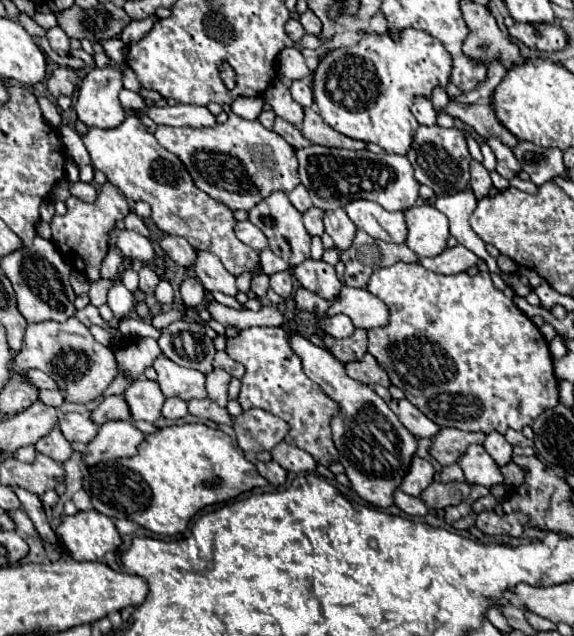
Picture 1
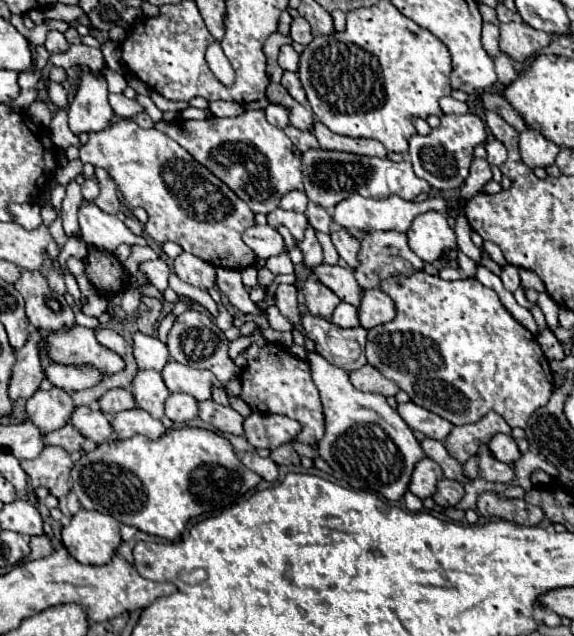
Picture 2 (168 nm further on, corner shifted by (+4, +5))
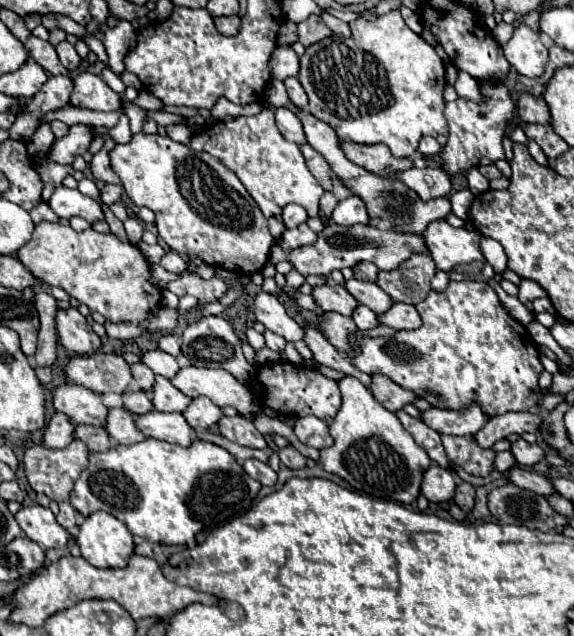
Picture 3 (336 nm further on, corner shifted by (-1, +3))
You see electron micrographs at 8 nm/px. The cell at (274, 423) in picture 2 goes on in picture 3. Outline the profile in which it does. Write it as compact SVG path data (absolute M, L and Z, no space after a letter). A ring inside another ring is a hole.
M316 416L298 418L294 432L302 444L312 446L316 450L322 450L322 448L328 448L334 444L334 438L330 436L328 424Z

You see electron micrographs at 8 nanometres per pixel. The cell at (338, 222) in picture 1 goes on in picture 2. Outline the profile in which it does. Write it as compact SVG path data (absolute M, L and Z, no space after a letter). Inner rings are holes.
M333 226L331 230L331 240L339 252L339 256L351 266L355 268L357 264L357 252L359 252L359 240L357 236L347 230L347 228L341 228L341 226Z

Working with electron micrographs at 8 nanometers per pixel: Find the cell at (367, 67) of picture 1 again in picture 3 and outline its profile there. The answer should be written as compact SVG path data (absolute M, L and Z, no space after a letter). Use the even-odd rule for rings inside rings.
M392 10L388 14L382 14L374 20L366 20L366 18L358 18L354 22L350 22L352 26L352 38L338 38L338 36L330 36L322 42L316 42L312 46L306 48L306 52L300 56L300 74L298 74L298 80L302 84L302 88L306 90L308 98L310 98L310 106L308 110L322 122L326 122L328 126L332 126L338 134L340 140L344 142L356 142L356 144L386 144L390 148L390 152L396 156L396 158L408 158L416 152L418 148L418 140L422 136L440 136L440 134L448 134L448 124L446 124L446 118L444 118L444 98L442 98L442 92L446 88L446 70L444 70L444 62L442 58L436 54L436 50L422 38L418 36L416 32L412 32L406 22L402 20L400 12L398 10Z

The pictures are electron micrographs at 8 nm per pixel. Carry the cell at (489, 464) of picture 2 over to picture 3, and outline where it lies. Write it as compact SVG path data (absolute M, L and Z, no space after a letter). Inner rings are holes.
M514 466L510 470L510 482L520 486L520 488L526 488L526 490L532 490L536 494L542 494L542 496L552 496L556 494L552 482L548 476L544 474L538 474L530 468L520 468L520 466Z

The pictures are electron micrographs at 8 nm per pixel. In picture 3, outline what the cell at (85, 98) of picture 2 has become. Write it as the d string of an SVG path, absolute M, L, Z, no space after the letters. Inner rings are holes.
M76 124L62 138L54 138L46 158L56 164L72 164L76 156L82 156L92 142L92 134L88 126Z

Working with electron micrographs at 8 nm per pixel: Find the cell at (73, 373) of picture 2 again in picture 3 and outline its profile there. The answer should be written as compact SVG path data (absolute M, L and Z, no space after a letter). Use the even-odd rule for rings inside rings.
M102 352L90 356L74 356L66 368L66 376L70 382L80 382L82 386L88 386L100 394L122 394L134 380L130 364L122 356Z

